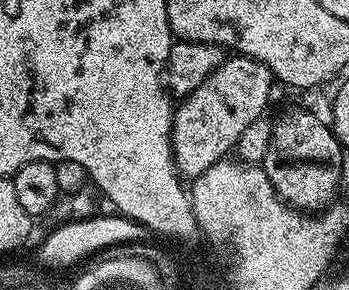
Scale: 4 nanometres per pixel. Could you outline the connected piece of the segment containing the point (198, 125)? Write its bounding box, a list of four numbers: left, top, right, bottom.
[171,57,271,179]

